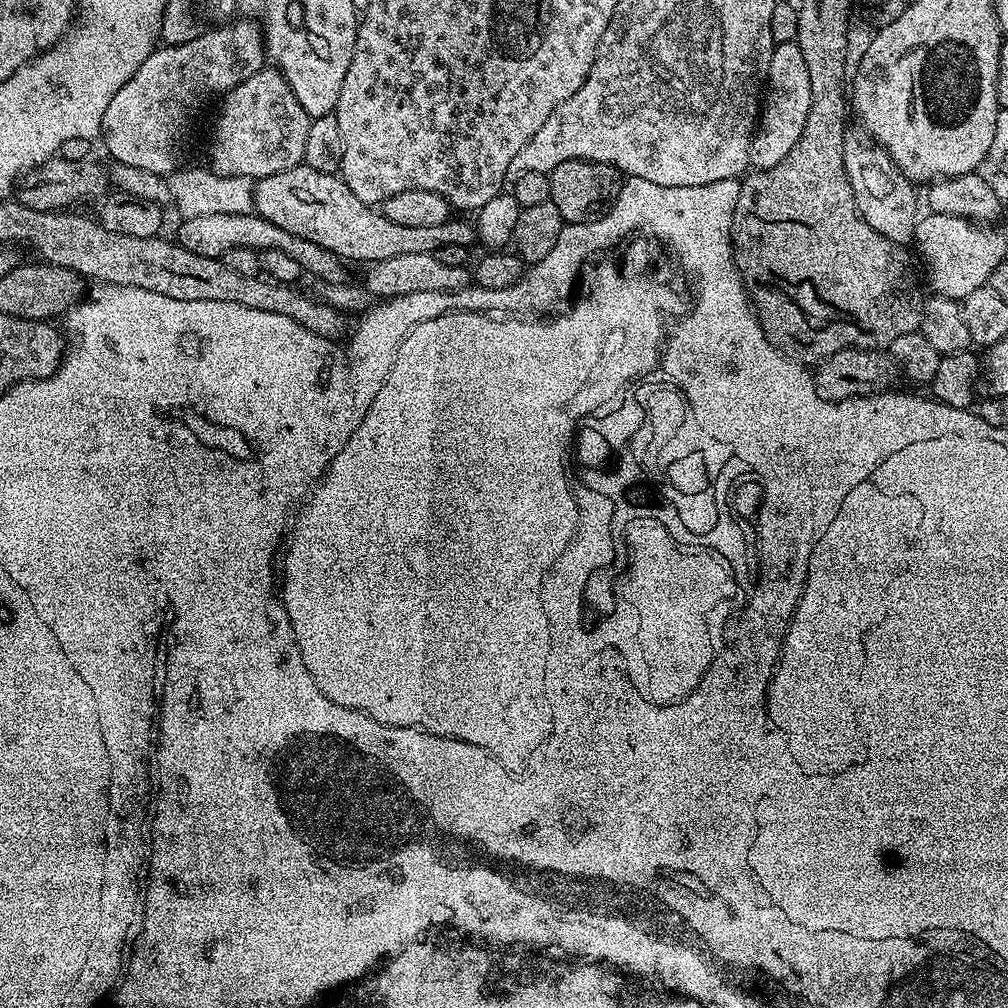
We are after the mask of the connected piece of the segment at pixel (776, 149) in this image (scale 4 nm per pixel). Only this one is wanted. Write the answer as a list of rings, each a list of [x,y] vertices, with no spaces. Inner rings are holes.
[[[795,42],[777,44],[770,54],[766,91],[762,96],[762,107],[756,131],[752,133],[751,167],[756,170],[772,168],[778,162],[782,162],[782,158],[786,158],[786,154],[790,154],[790,150],[794,150],[794,142],[798,142],[798,138],[802,138],[807,113],[808,75],[806,74],[806,62],[802,58],[802,50]]]

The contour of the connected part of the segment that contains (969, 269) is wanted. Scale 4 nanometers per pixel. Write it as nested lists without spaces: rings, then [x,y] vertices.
[[[928,214],[917,219],[915,247],[920,247],[920,256],[924,259],[924,268],[928,271],[931,291],[937,296],[951,300],[964,301],[967,296],[987,285],[995,267],[1006,256],[1000,249],[1000,232],[996,226],[985,226],[966,218],[954,218],[946,214]]]

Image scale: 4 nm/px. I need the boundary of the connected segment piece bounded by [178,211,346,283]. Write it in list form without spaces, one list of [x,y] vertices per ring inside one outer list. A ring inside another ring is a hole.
[[[253,211],[240,214],[199,215],[198,218],[181,219],[179,224],[178,243],[186,250],[190,250],[190,254],[203,254],[206,258],[219,260],[226,254],[226,250],[234,246],[249,248],[258,253],[266,250],[282,250],[282,254],[290,254],[290,258],[298,262],[301,273],[308,275],[309,272],[309,277],[330,283],[345,283],[345,265],[339,256],[318,246],[318,242],[298,238],[298,234],[290,234],[290,230],[282,230],[282,226],[274,226],[274,222],[266,222],[266,218],[256,215]]]

